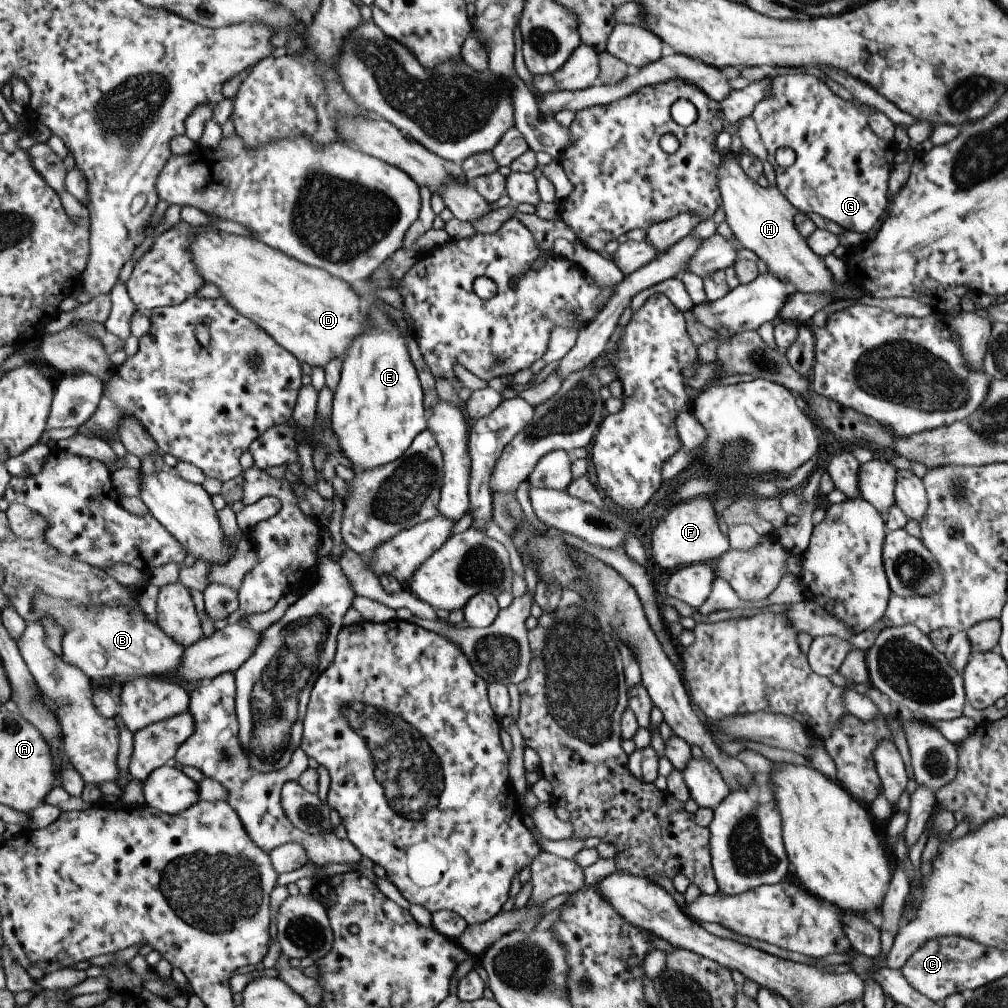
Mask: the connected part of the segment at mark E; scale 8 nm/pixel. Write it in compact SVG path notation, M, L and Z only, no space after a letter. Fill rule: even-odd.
M373 303L370 315L372 326L364 335L356 338L343 360L342 377L334 392L332 427L340 442L340 450L352 466L359 471L370 471L395 462L408 452L413 441L428 429L428 417L424 405L424 387L420 374L409 354L408 342L400 327L386 314L384 307Z

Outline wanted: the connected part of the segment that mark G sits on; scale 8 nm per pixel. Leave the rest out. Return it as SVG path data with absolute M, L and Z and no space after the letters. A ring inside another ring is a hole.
M774 73L770 85L771 96L762 98L753 107L750 117L766 148L766 160L774 170L777 190L803 214L818 214L851 232L869 232L888 203L885 192L890 170L894 166L893 155L897 150L894 142L879 140L867 124L866 110L857 109L850 101L839 98L813 75ZM777 148L791 148L794 152L793 164L788 167L777 165L773 159Z

